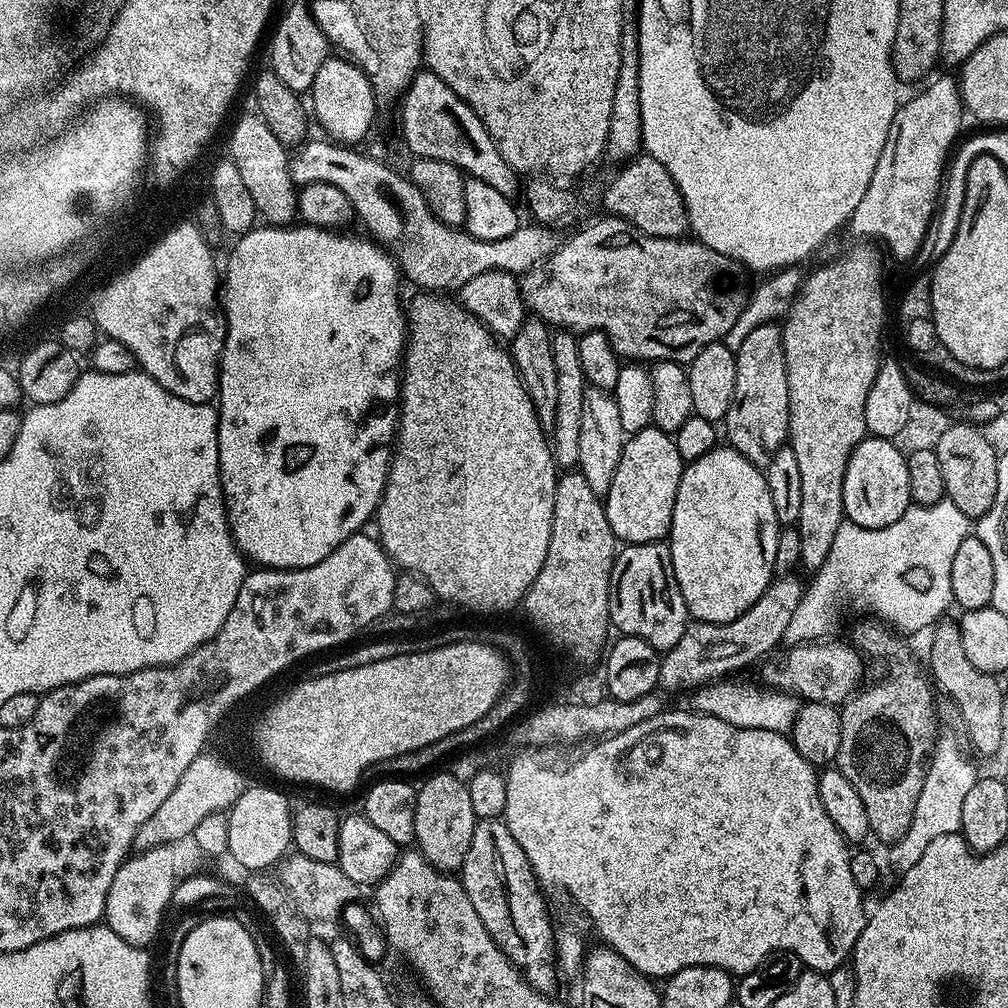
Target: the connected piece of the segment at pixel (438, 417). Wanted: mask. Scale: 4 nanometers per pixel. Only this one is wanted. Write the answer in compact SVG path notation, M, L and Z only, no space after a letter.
M416 294L406 308L406 343L404 345L404 358L402 361L402 379L400 381L400 399L398 401L398 427L395 429L396 436L396 453L391 453L390 463L388 465L388 474L384 481L384 494L380 498L380 507L376 510L374 524L380 527L378 531L378 539L384 551L401 569L414 572L418 576L422 576L425 582L436 591L437 597L441 601L449 600L452 604L461 604L464 608L477 608L480 612L504 612L507 608L512 608L523 601L525 594L530 590L530 586L534 582L534 578L538 578L538 570L542 570L542 562L546 562L546 550L550 546L550 530L554 522L554 494L556 493L556 482L558 479L558 469L556 461L552 458L552 445L549 437L546 435L546 429L540 424L535 406L532 405L530 394L526 390L526 386L522 382L520 372L516 368L516 363L512 361L512 353L507 347L504 348L499 339L492 335L492 332L485 324L474 314L470 314L465 310L463 304L455 299L449 298L444 294Z

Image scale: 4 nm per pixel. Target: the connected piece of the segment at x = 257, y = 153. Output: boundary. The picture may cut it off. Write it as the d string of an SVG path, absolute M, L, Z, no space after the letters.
M251 115L242 117L233 126L227 155L238 166L238 174L242 174L242 183L246 185L246 190L250 190L250 198L254 198L257 213L263 219L265 216L269 225L291 225L298 216L298 188L290 178L289 149L278 142L278 138L274 138L270 126L266 126L259 115Z

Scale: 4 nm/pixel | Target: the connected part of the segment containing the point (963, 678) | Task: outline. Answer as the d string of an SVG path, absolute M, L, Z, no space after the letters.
M949 618L941 619L931 631L930 654L928 656L928 670L937 686L943 693L946 692L955 702L954 706L960 714L966 710L966 716L961 720L965 735L972 730L966 730L970 724L984 724L986 732L996 732L998 728L998 712L1004 705L1004 697L997 680L991 673L980 672L966 655L965 646L962 645L962 636L959 623L950 621Z

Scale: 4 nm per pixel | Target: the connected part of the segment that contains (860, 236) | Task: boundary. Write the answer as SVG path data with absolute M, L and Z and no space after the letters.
M948 76L938 77L929 88L897 107L886 146L878 158L878 166L874 166L874 178L870 178L862 202L858 202L846 221L846 228L856 235L857 241L884 243L900 260L910 259L923 246L936 208L944 163L963 120L966 109L960 98L960 85Z

